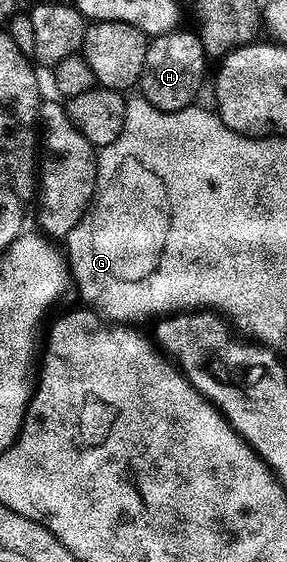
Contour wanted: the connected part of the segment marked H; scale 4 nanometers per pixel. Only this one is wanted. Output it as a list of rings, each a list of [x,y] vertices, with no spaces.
[[[177,28],[169,34],[155,35],[148,43],[146,64],[140,74],[138,90],[142,97],[159,110],[181,110],[197,101],[196,93],[204,82],[206,55],[200,35],[191,29]]]

